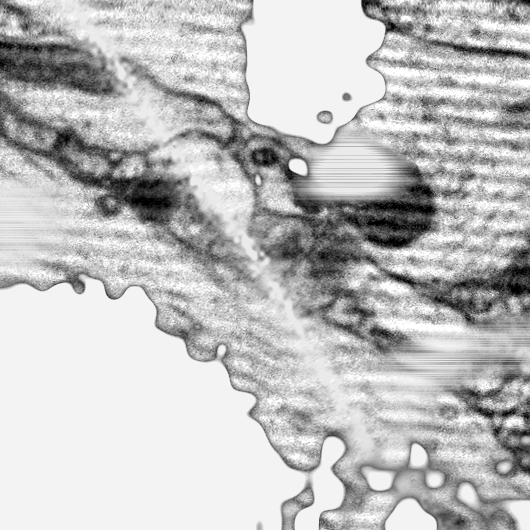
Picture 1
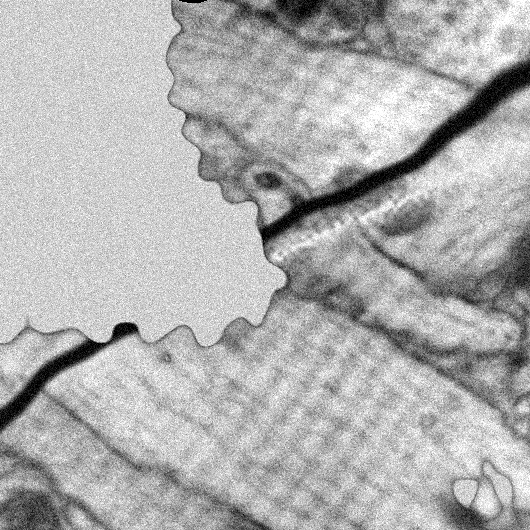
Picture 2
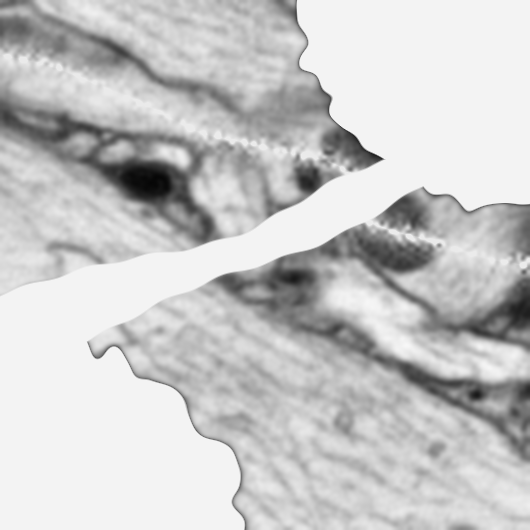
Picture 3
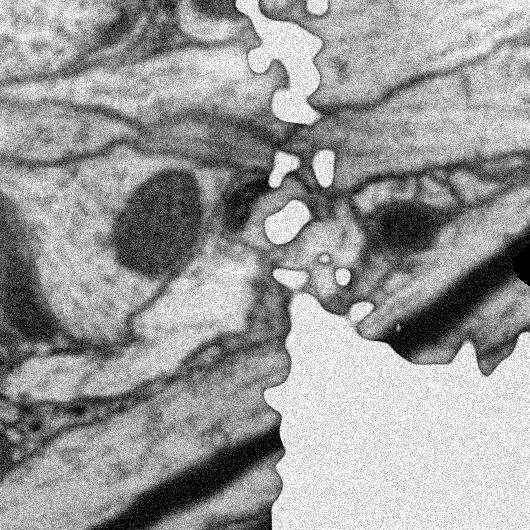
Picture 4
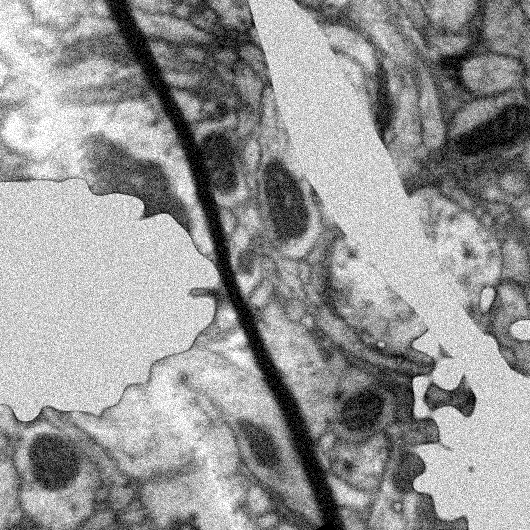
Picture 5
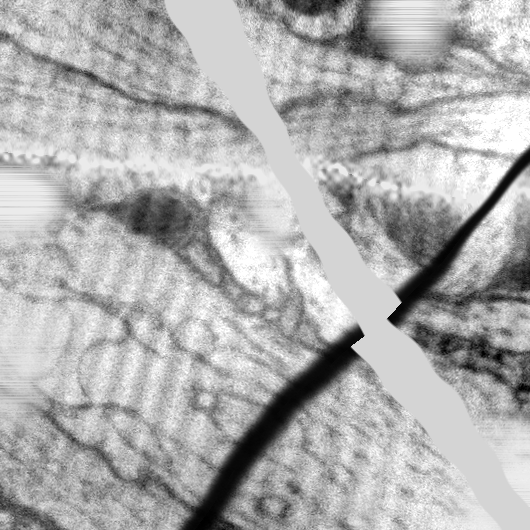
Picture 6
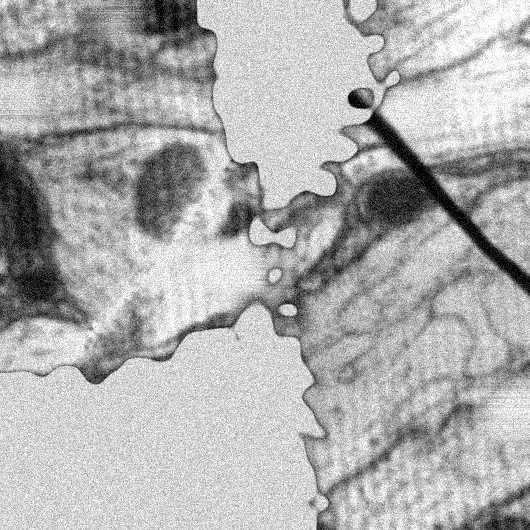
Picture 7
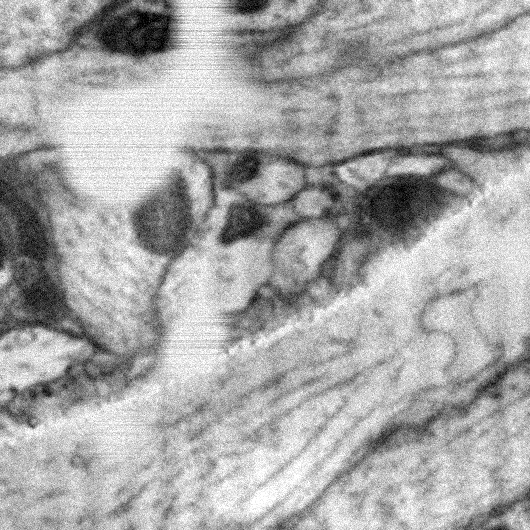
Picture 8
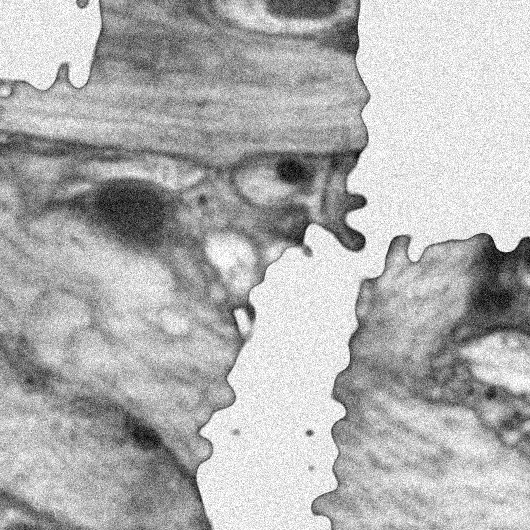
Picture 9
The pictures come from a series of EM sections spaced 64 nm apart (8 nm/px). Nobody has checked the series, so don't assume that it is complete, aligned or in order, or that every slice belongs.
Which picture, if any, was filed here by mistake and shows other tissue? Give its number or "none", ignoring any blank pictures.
5

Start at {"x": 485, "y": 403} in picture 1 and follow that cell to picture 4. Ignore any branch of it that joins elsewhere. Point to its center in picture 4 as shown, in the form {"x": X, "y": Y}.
{"x": 10, "y": 415}

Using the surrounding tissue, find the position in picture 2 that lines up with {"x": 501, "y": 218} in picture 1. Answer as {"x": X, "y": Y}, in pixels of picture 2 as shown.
{"x": 507, "y": 208}

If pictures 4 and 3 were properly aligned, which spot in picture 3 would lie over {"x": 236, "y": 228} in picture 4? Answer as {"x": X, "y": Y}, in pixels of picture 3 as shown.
{"x": 306, "y": 184}

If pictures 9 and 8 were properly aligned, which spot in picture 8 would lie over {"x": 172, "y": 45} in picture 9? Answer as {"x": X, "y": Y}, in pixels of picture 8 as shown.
{"x": 365, "y": 41}

